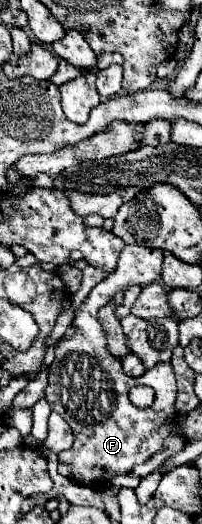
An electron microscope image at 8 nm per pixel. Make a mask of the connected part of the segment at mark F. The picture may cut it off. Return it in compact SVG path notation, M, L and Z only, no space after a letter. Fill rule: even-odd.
M125 245L119 261L117 261L117 269L99 285L95 285L87 297L87 301L83 301L81 309L75 313L73 319L73 327L79 331L77 335L71 337L63 337L61 343L55 347L55 361L49 367L49 375L47 375L47 389L45 389L45 401L51 405L51 409L55 413L59 413L73 429L75 441L73 447L59 453L59 473L67 479L71 479L73 483L79 485L87 485L87 487L95 487L97 485L105 485L109 483L113 477L117 475L127 475L133 471L135 465L145 463L147 459L151 459L155 453L163 451L165 445L165 437L169 437L175 427L177 427L177 417L175 415L175 397L177 397L177 385L175 385L175 375L171 371L171 363L158 363L147 371L147 375L143 377L127 377L123 375L121 363L119 359L115 359L105 345L105 333L99 327L97 321L97 311L99 307L107 305L109 297L113 297L117 291L125 291L129 285L145 285L145 283L153 283L159 279L159 271L161 271L161 263L163 263L163 251L159 249L147 249L147 247L139 247L139 245ZM133 385L149 385L155 389L155 403L147 409L137 409L135 405L131 405L127 391Z

